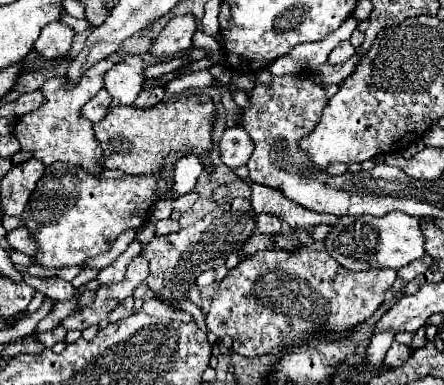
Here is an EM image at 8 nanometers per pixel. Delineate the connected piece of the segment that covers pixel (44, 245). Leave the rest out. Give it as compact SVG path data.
M169 156L159 174L127 176L127 180L89 176L83 168L77 168L77 164L51 164L37 182L33 196L27 202L29 206L21 214L23 224L39 246L37 254L31 256L33 266L43 266L47 270L79 266L85 258L107 252L121 232L141 228L149 220L149 208L157 202L153 192L155 180L161 176L171 178L179 158L181 156Z

